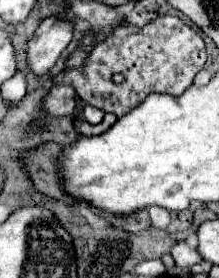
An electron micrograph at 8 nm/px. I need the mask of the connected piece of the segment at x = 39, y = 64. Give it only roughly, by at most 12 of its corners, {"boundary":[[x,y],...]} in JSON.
{"boundary":[[45,19],[29,41],[29,71],[49,73],[71,43],[71,23]]}

